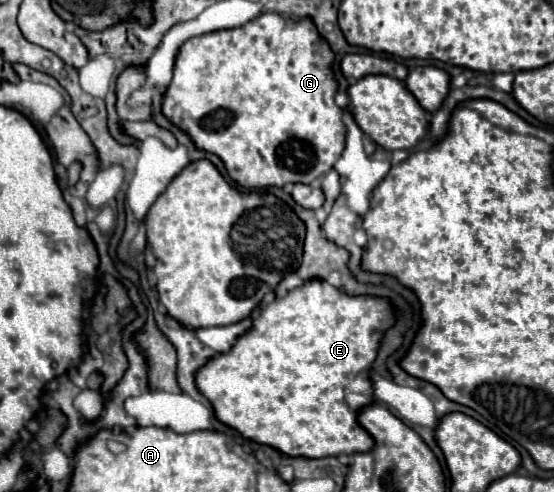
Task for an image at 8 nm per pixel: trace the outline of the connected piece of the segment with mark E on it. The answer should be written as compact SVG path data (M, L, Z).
M310 279L306 281L302 287L292 289L288 295L274 299L270 305L266 305L260 313L260 317L256 317L252 321L252 329L242 335L234 347L228 353L220 353L216 357L212 357L198 373L196 373L196 385L198 389L204 393L204 397L212 403L216 417L234 427L236 431L240 431L246 439L252 439L256 443L264 443L264 445L272 445L276 449L280 449L286 455L292 457L310 457L310 459L318 459L318 457L328 457L328 455L344 455L344 453L366 453L374 447L374 439L372 435L368 435L368 431L364 431L364 427L360 427L358 423L358 415L364 407L372 405L374 399L374 387L370 381L370 371L374 365L374 359L378 355L380 343L386 335L386 331L396 323L396 315L392 309L392 303L384 297L374 297L374 295L346 295L342 289L332 287L330 283L322 281L322 279Z

